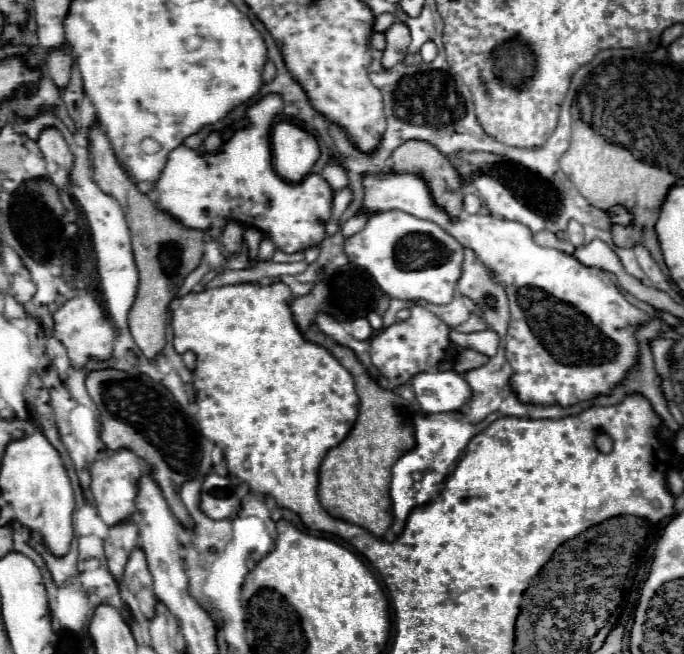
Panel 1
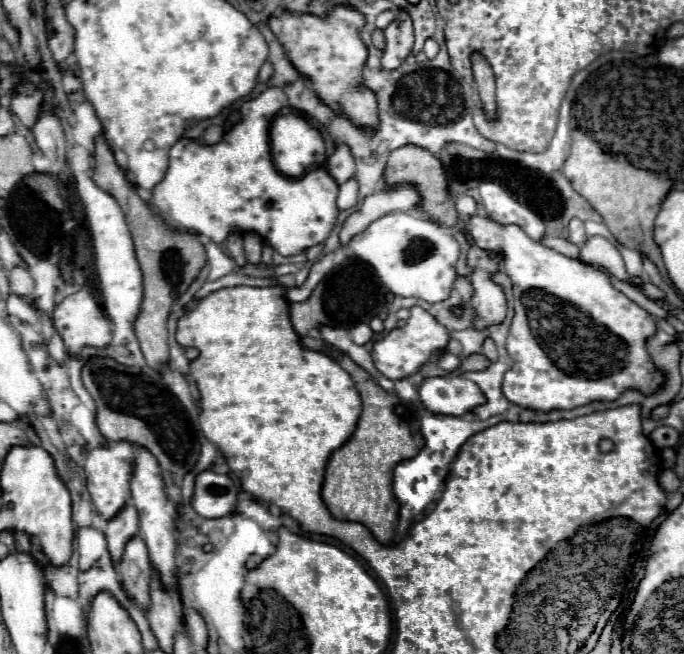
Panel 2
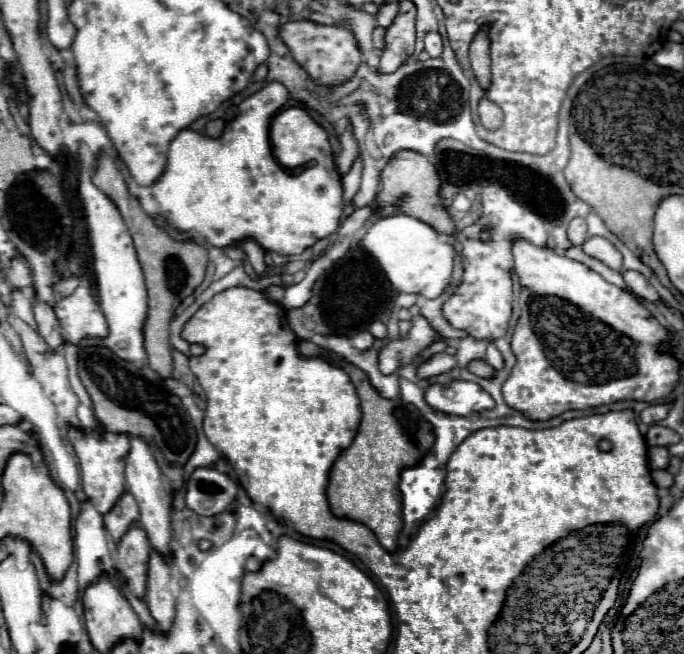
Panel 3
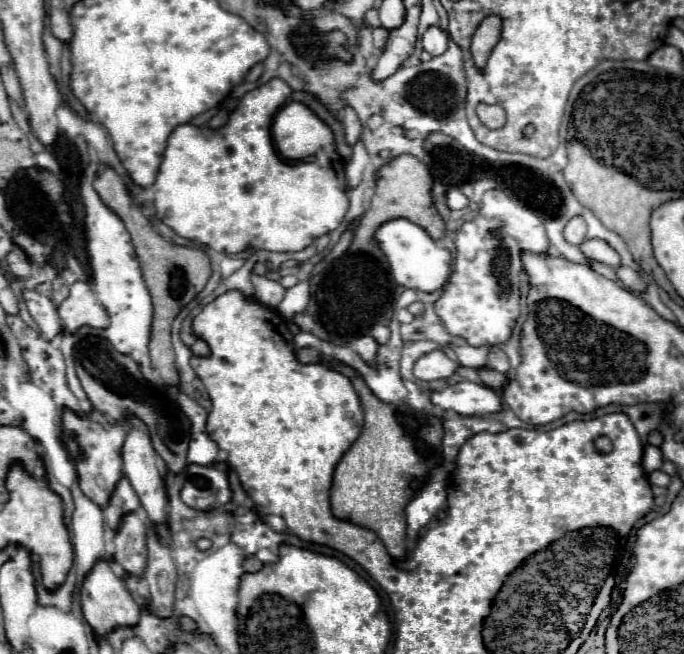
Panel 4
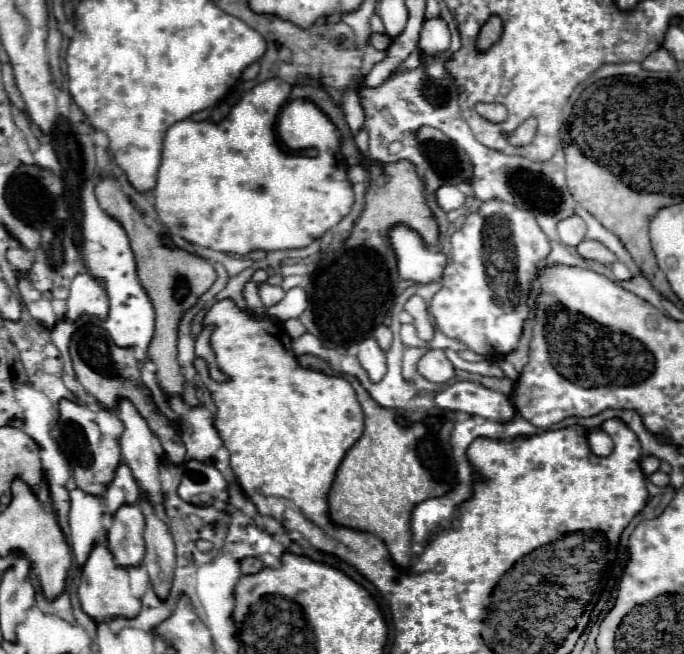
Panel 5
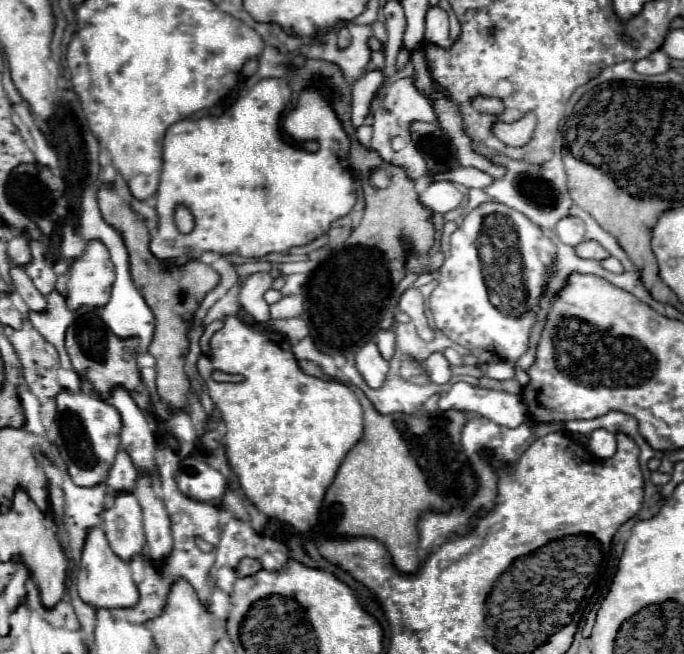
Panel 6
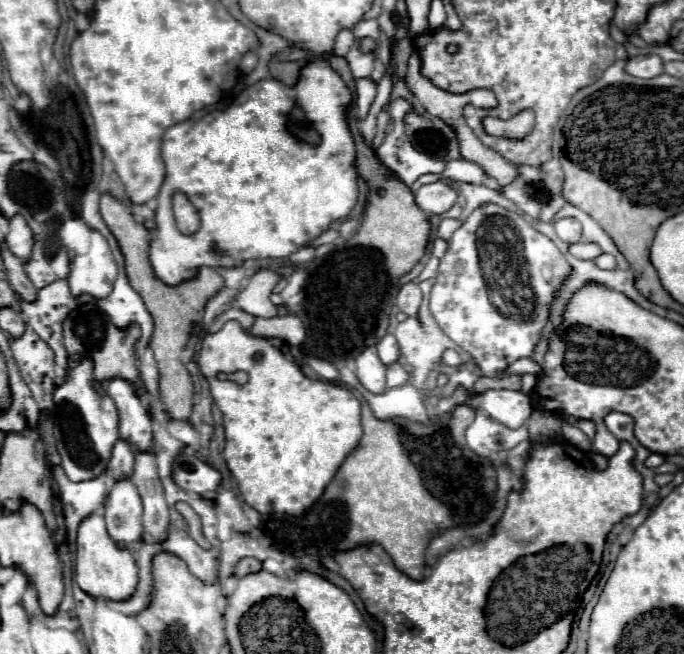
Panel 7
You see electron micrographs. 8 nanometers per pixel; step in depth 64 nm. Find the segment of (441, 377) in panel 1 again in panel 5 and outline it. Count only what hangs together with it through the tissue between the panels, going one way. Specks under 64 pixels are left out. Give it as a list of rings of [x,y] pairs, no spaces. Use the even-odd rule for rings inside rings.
[[[456,382],[438,392],[434,400],[444,410],[466,412],[502,424],[518,416],[510,396],[488,390],[478,382]]]

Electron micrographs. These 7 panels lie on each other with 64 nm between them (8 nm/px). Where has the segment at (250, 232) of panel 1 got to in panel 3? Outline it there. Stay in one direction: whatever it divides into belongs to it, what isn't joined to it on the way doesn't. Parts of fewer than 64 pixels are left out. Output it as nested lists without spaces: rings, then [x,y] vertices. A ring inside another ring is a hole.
[[[246,240],[242,244],[244,252],[248,252],[248,262],[252,264],[252,268],[258,272],[258,274],[264,274],[266,272],[266,264],[264,264],[264,250],[254,242],[254,240]]]

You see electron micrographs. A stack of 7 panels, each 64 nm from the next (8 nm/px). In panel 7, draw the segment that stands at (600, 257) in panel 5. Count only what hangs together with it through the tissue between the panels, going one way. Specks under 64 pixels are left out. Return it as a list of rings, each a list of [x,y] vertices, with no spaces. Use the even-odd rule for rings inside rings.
[[[576,242],[576,244],[570,244],[568,246],[568,252],[578,258],[578,260],[594,260],[596,256],[602,254],[600,246],[592,244],[592,242]]]

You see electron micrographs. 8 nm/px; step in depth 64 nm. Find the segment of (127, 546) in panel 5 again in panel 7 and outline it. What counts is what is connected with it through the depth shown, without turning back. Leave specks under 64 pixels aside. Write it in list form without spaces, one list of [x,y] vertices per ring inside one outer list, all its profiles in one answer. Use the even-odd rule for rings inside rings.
[[[130,478],[114,482],[104,504],[104,516],[108,532],[118,544],[132,546],[142,538],[142,500]]]

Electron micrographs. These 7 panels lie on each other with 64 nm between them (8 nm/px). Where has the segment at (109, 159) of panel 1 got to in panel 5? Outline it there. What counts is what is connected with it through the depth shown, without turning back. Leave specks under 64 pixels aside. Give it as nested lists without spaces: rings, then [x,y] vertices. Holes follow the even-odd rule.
[[[102,178],[96,184],[96,196],[98,196],[100,208],[108,216],[114,216],[114,220],[118,220],[122,224],[122,228],[126,228],[126,234],[130,238],[130,246],[134,252],[136,268],[138,268],[138,280],[142,280],[142,288],[146,288],[146,294],[150,296],[150,302],[152,302],[154,312],[156,312],[156,332],[154,332],[154,338],[150,342],[148,356],[158,368],[156,370],[158,384],[160,384],[164,394],[182,396],[184,376],[182,376],[182,370],[178,364],[178,346],[176,346],[180,318],[216,282],[216,270],[196,254],[190,254],[182,248],[166,248],[162,238],[158,234],[154,234],[144,224],[142,214],[136,212],[136,208],[122,194],[120,184],[114,178]]]

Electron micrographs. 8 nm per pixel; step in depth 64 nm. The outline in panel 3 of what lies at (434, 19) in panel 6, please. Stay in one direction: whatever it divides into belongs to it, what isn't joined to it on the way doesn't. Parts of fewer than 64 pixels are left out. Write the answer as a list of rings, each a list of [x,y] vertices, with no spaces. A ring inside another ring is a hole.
[[[428,32],[426,38],[424,38],[424,50],[426,50],[430,56],[440,56],[442,50],[444,50],[442,36],[440,36],[438,32]]]

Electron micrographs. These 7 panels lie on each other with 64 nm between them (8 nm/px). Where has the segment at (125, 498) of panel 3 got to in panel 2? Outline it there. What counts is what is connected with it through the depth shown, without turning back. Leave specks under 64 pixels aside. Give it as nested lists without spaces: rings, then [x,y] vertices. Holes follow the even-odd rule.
[[[126,504],[118,516],[106,522],[106,542],[114,562],[120,560],[124,552],[124,544],[138,534],[138,512],[134,512],[134,504]]]

